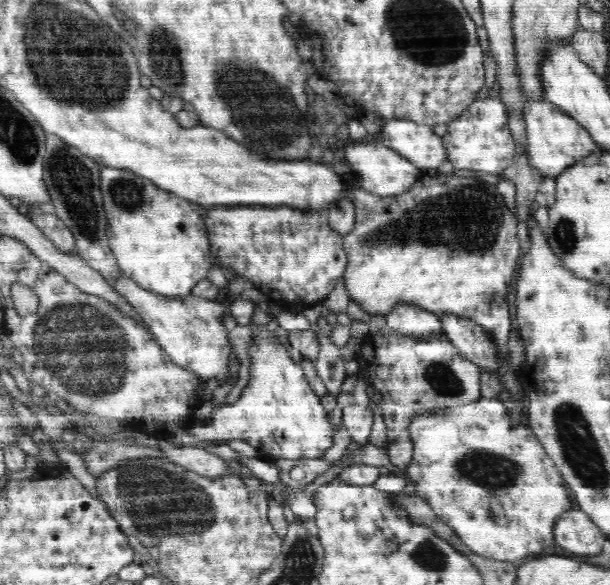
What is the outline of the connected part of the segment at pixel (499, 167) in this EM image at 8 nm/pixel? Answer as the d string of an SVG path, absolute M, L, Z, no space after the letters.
M500 98L476 100L470 104L456 120L448 124L448 132L442 136L448 161L454 169L482 171L490 175L498 175L512 164L516 149L516 141L508 129L508 113Z

